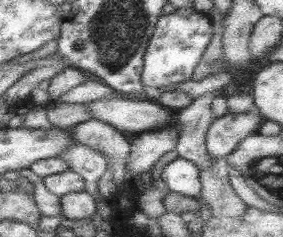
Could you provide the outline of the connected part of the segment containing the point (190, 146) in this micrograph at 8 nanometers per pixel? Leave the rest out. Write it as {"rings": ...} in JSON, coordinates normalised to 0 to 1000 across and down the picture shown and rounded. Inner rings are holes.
{"rings":[[[746,384],[689,418],[668,451],[615,477],[629,544],[629,599],[615,633],[633,667],[686,684],[707,717],[728,717],[753,684],[728,629],[728,565],[760,506],[746,430],[763,409],[774,409],[774,384]]]}

